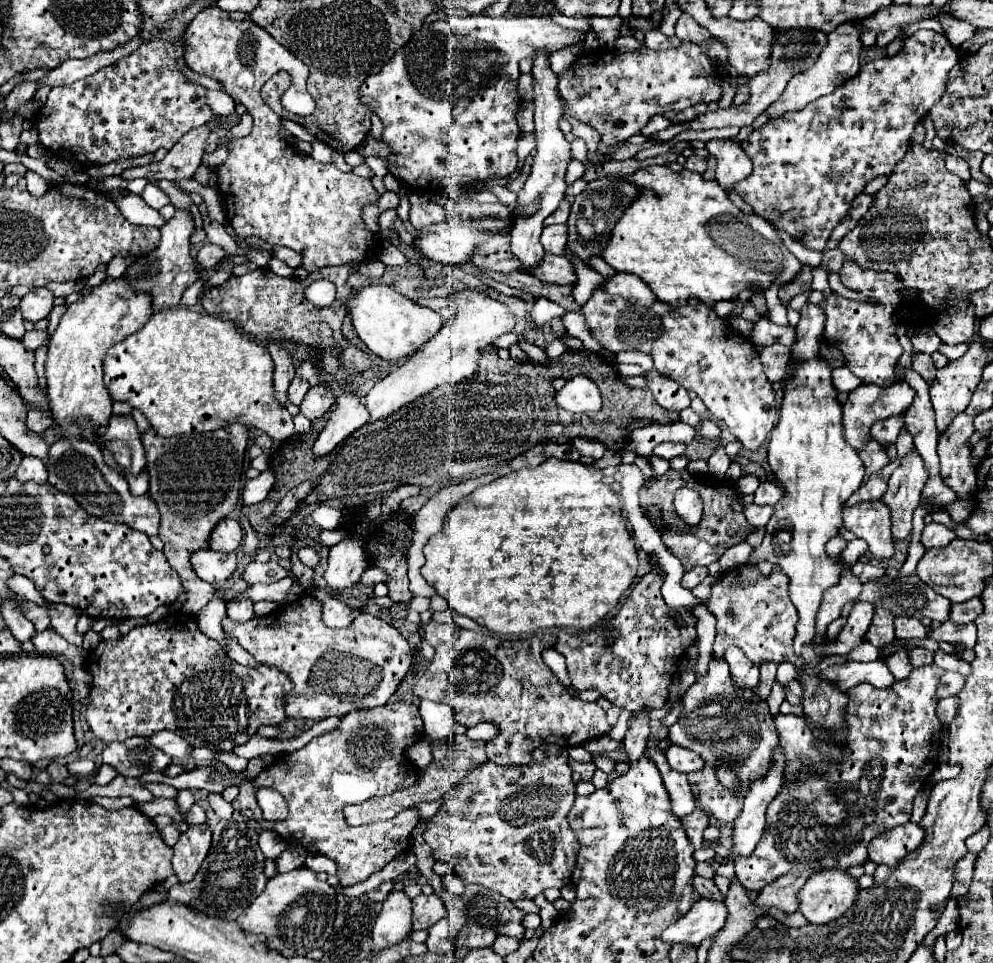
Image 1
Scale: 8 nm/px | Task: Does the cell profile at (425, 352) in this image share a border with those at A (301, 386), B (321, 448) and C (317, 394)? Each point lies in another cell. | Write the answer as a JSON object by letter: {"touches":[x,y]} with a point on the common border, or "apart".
{"A":"apart","B":{"touches":[369,413]},"C":"apart"}

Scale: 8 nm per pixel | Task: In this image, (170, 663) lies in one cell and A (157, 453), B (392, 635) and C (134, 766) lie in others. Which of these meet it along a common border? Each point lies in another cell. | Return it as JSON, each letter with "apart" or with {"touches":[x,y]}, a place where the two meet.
{"A":{"touches":[187,613]},"B":{"touches":[283,674]},"C":{"touches":[127,737]}}

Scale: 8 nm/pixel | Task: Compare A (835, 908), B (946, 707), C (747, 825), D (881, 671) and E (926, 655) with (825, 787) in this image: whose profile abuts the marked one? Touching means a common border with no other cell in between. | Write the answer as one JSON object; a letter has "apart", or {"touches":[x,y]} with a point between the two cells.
{"A":{"touches":[831,868]},"B":{"touches":[937,715]},"C":{"touches":[765,825]},"D":{"touches":[871,686]},"E":{"touches":[922,665]}}

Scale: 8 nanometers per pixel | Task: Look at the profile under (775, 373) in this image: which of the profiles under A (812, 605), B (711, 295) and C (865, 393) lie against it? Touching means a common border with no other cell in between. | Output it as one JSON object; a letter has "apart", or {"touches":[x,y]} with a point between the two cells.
{"A":{"touches":[786,375]},"B":"apart","C":"apart"}

